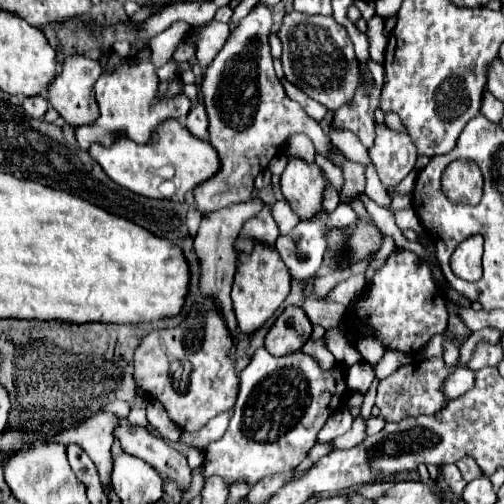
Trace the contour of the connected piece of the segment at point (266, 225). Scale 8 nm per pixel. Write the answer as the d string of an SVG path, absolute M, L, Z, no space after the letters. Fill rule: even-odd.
M265 204L257 216L249 218L243 224L243 228L235 240L235 252L237 252L237 256L251 254L255 244L263 244L263 246L273 248L279 236L280 231L275 218L273 218L271 206Z

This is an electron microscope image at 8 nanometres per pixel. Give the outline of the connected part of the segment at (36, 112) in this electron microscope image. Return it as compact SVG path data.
M43 96L41 98L25 98L23 108L31 118L43 118L43 114L47 112L47 100Z

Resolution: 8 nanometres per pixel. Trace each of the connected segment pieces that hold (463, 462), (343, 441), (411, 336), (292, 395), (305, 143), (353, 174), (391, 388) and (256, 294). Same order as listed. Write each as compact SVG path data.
M461 458L459 462L455 462L457 464L457 468L461 470L461 474L463 474L463 478L469 482L471 478L475 478L475 474L481 474L481 468L475 464L475 460L473 458Z
M355 420L353 428L351 428L347 434L339 436L337 440L333 440L333 446L335 446L335 448L353 448L353 446L361 444L365 438L367 438L367 434L365 434L365 424L363 424L361 420Z
M393 250L369 288L369 316L365 316L365 324L359 316L355 318L361 328L367 328L367 324L375 328L387 348L413 354L419 352L435 334L447 328L449 316L439 286L431 276L431 268L413 252Z
M259 348L241 372L235 414L225 436L205 450L205 476L219 474L233 484L247 480L251 486L275 472L293 470L307 458L327 418L347 402L349 388L341 366L321 370L319 362L303 352L271 356Z
M293 134L291 138L289 138L289 144L285 146L285 152L291 156L291 154L295 154L295 156L299 156L299 158L307 158L307 162L313 162L315 160L315 156L313 156L313 142L311 142L311 138L307 138L305 134Z
M333 146L333 154L329 154L341 172L343 172L343 186L339 190L339 202L341 204L351 204L351 200L359 200L361 194L365 194L365 166L357 164L349 158L343 156L343 152Z
M429 358L419 364L405 364L397 368L391 376L379 382L377 388L377 406L381 410L381 416L385 422L401 422L405 418L415 418L421 414L435 414L443 408L443 394L441 394L441 384L443 380L453 372L443 358Z
M255 250L255 254L251 254L251 258L243 258L243 262L239 262L239 266L237 266L233 290L231 290L233 310L235 310L239 330L243 334L257 332L275 314L275 310L283 304L289 290L291 290L291 276L289 276L289 270L285 268L283 260L279 258L277 250Z

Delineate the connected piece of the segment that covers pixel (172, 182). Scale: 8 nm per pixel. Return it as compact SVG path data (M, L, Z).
M167 122L167 126L163 126L163 130L159 130L151 142L147 142L147 146L123 142L123 138L119 138L119 142L109 148L93 146L89 154L101 164L105 174L115 184L145 198L177 198L177 202L183 202L187 192L213 178L221 168L217 150L207 140L187 134L187 128L183 128L179 122Z

